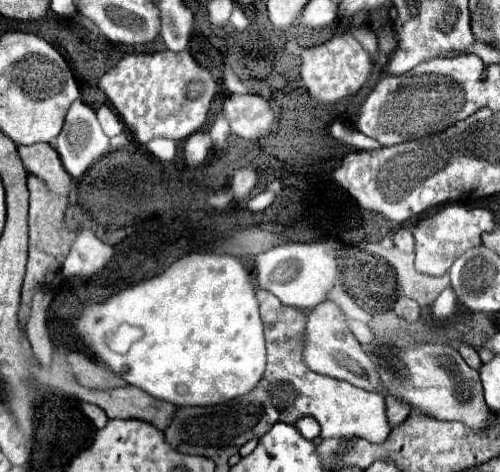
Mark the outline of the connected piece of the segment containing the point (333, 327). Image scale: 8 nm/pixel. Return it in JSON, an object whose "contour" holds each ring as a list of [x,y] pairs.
{"contour":[[[326,300],[326,302],[318,304],[318,308],[312,308],[308,312],[304,360],[306,360],[306,366],[312,368],[314,372],[320,372],[320,374],[326,374],[326,376],[332,376],[332,378],[340,378],[340,380],[346,380],[346,382],[350,382],[350,384],[354,384],[358,388],[382,394],[386,398],[388,420],[390,420],[392,428],[398,426],[400,422],[404,422],[410,416],[410,406],[386,392],[386,388],[382,384],[382,378],[378,376],[378,366],[372,360],[372,354],[364,352],[362,344],[350,332],[348,320],[346,320],[346,316],[344,316],[344,312],[342,312],[342,308],[338,304]]]}

